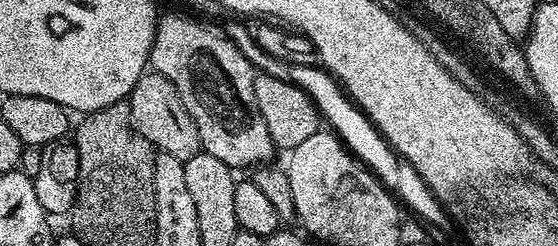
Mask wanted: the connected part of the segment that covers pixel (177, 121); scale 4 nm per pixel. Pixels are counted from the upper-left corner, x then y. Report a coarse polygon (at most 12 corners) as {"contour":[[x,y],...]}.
{"contour":[[144,71],[129,102],[153,150],[187,161],[197,123],[165,75]]}

